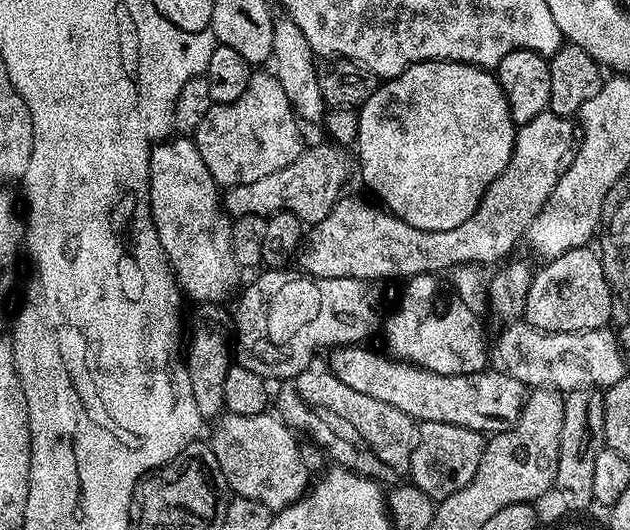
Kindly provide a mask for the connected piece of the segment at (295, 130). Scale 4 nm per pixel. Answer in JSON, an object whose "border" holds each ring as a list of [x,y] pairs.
{"border":[[[252,71],[249,78],[249,86],[237,102],[228,104],[212,103],[210,110],[201,118],[197,130],[193,133],[195,149],[201,154],[201,162],[209,170],[209,174],[215,179],[216,184],[224,189],[233,188],[237,184],[252,184],[261,178],[269,178],[277,170],[285,170],[305,151],[303,144],[303,132],[301,121],[295,115],[285,90],[281,90],[281,82],[270,71]]]}

